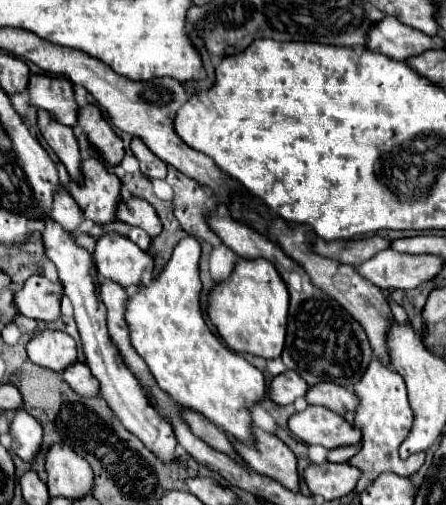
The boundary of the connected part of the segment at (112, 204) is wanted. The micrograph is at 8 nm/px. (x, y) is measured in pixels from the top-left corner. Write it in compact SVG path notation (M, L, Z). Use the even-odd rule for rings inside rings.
M87 158L81 162L81 176L81 184L75 180L69 182L69 192L83 210L83 216L97 224L113 222L115 208L123 200L119 178L109 174L97 158Z

